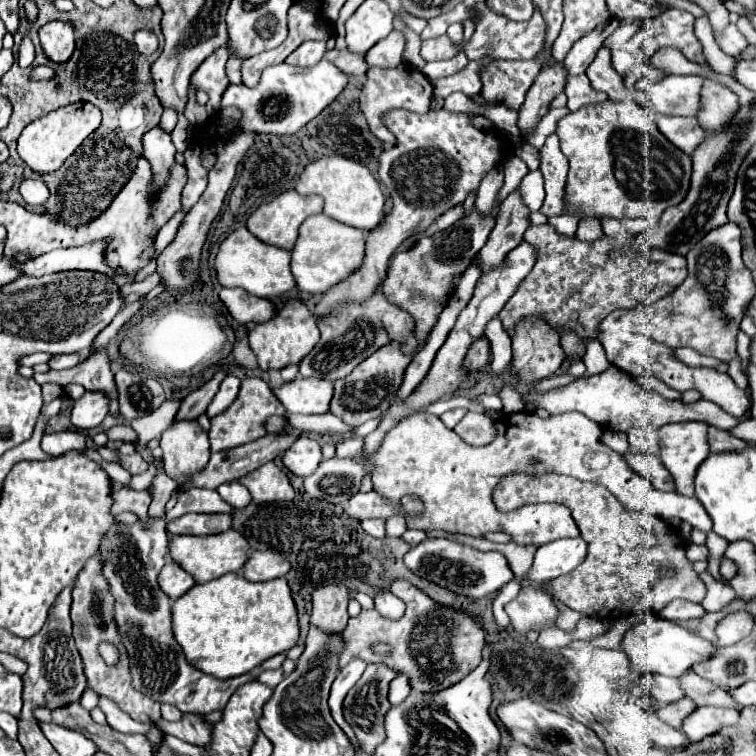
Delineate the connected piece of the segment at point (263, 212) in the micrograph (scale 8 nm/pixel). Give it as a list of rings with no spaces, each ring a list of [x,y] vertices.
[[[286,191],[278,197],[274,197],[270,203],[266,205],[260,205],[248,219],[246,227],[252,235],[256,235],[258,239],[262,239],[264,243],[270,243],[274,247],[280,247],[280,249],[292,249],[296,239],[298,239],[298,229],[302,225],[302,221],[306,221],[306,217],[310,215],[316,215],[316,213],[322,213],[322,207],[324,207],[324,201],[322,197],[304,197],[296,191]]]

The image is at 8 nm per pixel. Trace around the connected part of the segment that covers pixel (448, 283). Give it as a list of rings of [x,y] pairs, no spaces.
[[[474,209],[468,217],[462,217],[454,227],[438,231],[434,235],[422,235],[410,249],[398,251],[390,259],[390,271],[382,283],[382,293],[386,301],[398,305],[402,311],[414,317],[414,337],[418,337],[418,349],[426,343],[428,333],[436,325],[444,303],[452,293],[452,281],[468,269],[474,255],[482,249],[482,245],[486,245],[492,227],[494,221],[478,217]]]

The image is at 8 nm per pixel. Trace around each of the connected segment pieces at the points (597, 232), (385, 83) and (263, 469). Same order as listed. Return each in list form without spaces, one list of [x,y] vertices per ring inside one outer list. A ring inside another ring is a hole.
[[[582,219],[576,231],[576,237],[582,241],[596,241],[596,237],[602,237],[600,223],[596,219]]]
[[[400,65],[396,69],[380,69],[372,67],[368,69],[368,81],[360,93],[360,111],[364,113],[370,131],[384,143],[396,145],[396,137],[388,131],[384,125],[384,113],[392,109],[406,109],[412,113],[426,113],[430,109],[430,99],[432,99],[432,85],[430,81],[418,71],[410,69],[406,65]]]
[[[274,461],[260,465],[258,469],[240,477],[238,481],[250,491],[250,495],[256,503],[294,499],[294,489],[290,485],[288,475]]]

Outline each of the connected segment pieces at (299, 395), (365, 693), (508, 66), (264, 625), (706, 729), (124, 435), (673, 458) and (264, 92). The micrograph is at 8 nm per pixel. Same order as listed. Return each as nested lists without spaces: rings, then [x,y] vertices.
[[[296,379],[276,389],[276,397],[286,407],[286,413],[328,413],[334,383],[326,379]]]
[[[368,665],[360,681],[354,685],[354,689],[344,699],[344,717],[354,727],[356,737],[360,741],[360,747],[364,753],[372,753],[386,737],[384,737],[384,717],[388,709],[392,707],[388,701],[388,683],[396,677],[392,669],[386,665]]]
[[[542,51],[532,61],[490,61],[480,71],[482,95],[488,101],[500,101],[510,109],[520,109],[534,77],[542,69]]]
[[[228,573],[214,581],[198,583],[172,603],[172,617],[174,637],[182,645],[186,659],[200,671],[214,675],[218,679],[230,679],[250,673],[252,669],[260,667],[266,659],[292,649],[298,643],[300,635],[296,603],[292,599],[290,585],[284,577],[264,583],[252,583],[244,579],[240,573]]]
[[[698,707],[686,721],[682,731],[688,735],[688,739],[702,741],[702,737],[718,733],[718,729],[726,725],[736,725],[740,713],[736,709],[724,709],[724,707]]]
[[[114,425],[106,433],[108,433],[110,439],[132,439],[134,441],[138,437],[136,431],[130,425]]]
[[[700,421],[668,423],[668,425],[662,425],[658,429],[658,445],[660,445],[658,453],[660,453],[660,459],[662,459],[664,467],[674,477],[674,485],[676,485],[676,493],[678,495],[694,497],[694,475],[696,475],[696,469],[710,453],[708,441],[706,441],[706,433],[708,433],[708,425],[700,423]]]
[[[322,59],[314,67],[292,67],[280,63],[268,67],[256,87],[230,85],[222,95],[222,107],[240,107],[242,129],[272,135],[292,135],[302,129],[308,121],[318,117],[348,85],[348,75],[342,73],[328,59]]]

